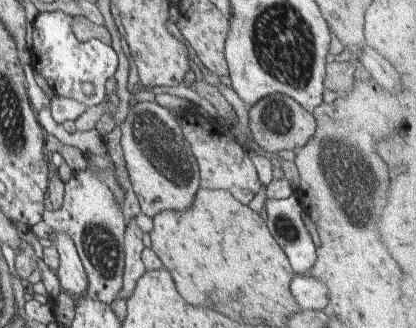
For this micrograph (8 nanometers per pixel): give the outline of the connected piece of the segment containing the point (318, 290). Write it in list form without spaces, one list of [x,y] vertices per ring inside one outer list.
[[[311,270],[304,274],[295,275],[290,282],[290,292],[294,296],[298,306],[304,311],[323,311],[328,305],[328,292],[326,284],[316,279],[311,274]]]

